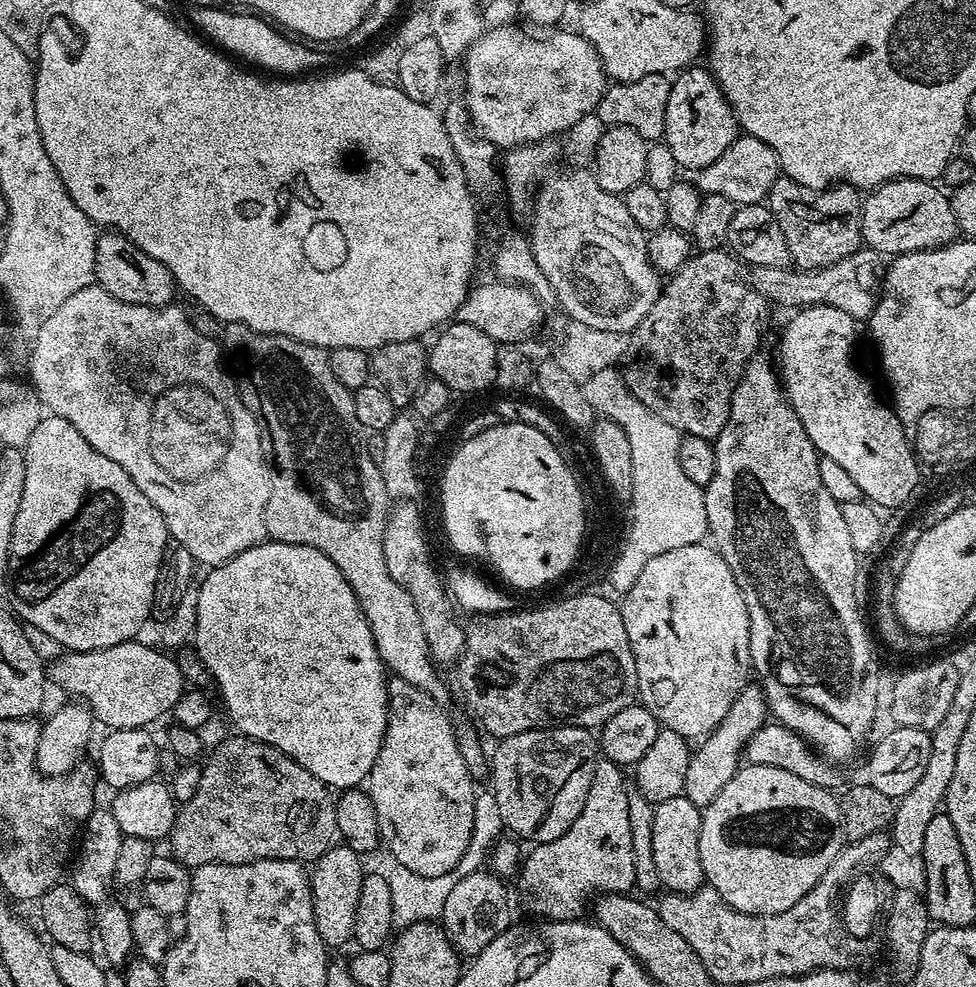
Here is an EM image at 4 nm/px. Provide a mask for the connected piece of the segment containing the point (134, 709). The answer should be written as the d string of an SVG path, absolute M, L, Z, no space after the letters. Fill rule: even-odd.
M134 639L102 650L65 651L50 664L51 683L53 680L68 698L83 702L92 716L105 724L105 729L148 728L159 716L171 713L186 685L167 651L140 643Z

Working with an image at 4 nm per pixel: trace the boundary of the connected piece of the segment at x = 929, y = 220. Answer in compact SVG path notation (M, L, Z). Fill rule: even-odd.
M898 179L871 189L861 203L860 229L865 247L894 258L902 253L941 248L957 239L960 231L951 199L936 187L931 181Z

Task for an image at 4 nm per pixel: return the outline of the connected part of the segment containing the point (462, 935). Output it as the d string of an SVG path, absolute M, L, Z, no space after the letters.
M481 870L474 874L466 874L466 878L462 878L458 886L450 890L439 919L442 921L444 932L461 957L476 956L482 950L486 950L486 946L490 946L490 942L494 942L498 934L512 927L514 917L512 908L508 905L508 888L503 883L506 884L496 872Z

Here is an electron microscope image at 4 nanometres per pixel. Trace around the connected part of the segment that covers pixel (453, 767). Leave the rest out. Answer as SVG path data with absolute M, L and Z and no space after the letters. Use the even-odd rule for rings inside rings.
M395 678L389 679L388 681L388 721L386 722L386 734L384 735L384 741L382 746L378 750L378 758L374 762L372 772L369 774L366 781L366 791L371 796L374 802L374 810L378 814L378 826L380 827L380 839L383 847L389 848L392 851L392 856L399 867L405 868L406 870L414 870L414 874L422 874L426 878L438 878L438 874L446 874L450 870L454 870L458 866L458 862L462 858L462 854L466 854L466 846L470 846L470 834L474 830L474 802L476 801L476 793L478 791L477 785L474 786L474 777L466 770L466 762L462 762L462 754L458 754L458 742L456 741L456 729L454 727L453 717L448 717L449 713L442 706L438 706L438 702L434 702L434 698L430 698L430 694L422 694L422 690L418 690L418 686L410 686L410 682L402 682Z

